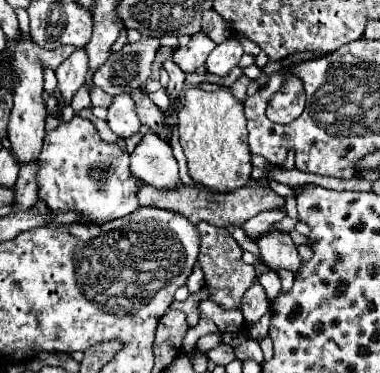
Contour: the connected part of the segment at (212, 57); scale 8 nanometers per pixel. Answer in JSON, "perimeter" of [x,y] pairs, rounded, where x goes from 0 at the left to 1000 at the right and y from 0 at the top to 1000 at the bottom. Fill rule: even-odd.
{"perimeter":[[[597,102],[592,113],[571,118],[566,134],[545,155],[545,188],[571,204],[597,204],[613,177],[629,172],[639,150],[639,129],[624,102]]]}

